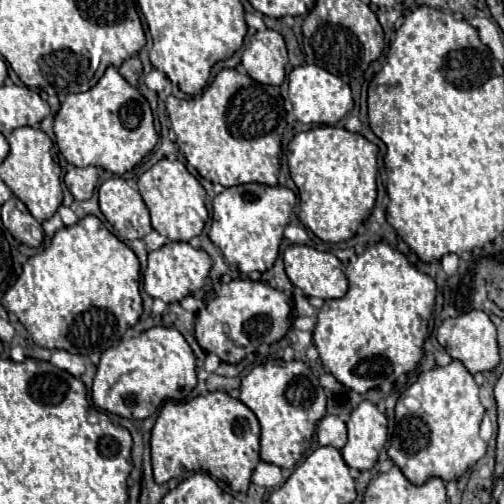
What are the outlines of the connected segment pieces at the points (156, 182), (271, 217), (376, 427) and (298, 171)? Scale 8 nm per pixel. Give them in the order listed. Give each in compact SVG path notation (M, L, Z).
M159 160L139 178L139 194L145 200L151 212L153 228L169 238L169 240L191 240L199 236L205 222L207 222L207 208L205 208L205 190L199 180L181 164L179 160Z
M239 184L223 190L213 198L213 222L209 238L221 248L229 264L235 264L239 272L249 274L253 270L271 270L283 240L283 230L289 224L297 196L285 186L265 184Z
M363 400L347 422L349 440L341 450L349 468L371 470L379 452L387 442L387 416L379 408Z
M317 126L299 132L287 144L291 178L299 188L299 220L323 242L343 242L353 238L377 198L377 152L379 148L339 126Z

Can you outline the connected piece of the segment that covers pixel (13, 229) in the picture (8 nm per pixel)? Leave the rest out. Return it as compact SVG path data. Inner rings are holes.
M11 196L11 200L7 200L1 207L1 219L3 226L15 240L19 240L25 246L37 248L43 242L43 228L41 224L31 216L31 212L27 210L27 206Z

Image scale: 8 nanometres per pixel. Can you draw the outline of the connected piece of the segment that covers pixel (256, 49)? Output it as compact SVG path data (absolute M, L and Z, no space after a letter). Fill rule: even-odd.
M275 30L257 32L243 50L241 64L253 80L279 86L285 80L287 66L287 48L283 36Z

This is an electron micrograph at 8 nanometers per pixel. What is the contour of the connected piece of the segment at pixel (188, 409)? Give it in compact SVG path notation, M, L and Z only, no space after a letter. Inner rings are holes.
M221 390L189 402L167 402L151 430L151 456L157 484L165 484L183 472L207 472L231 490L247 492L251 474L261 462L257 416L241 400Z

